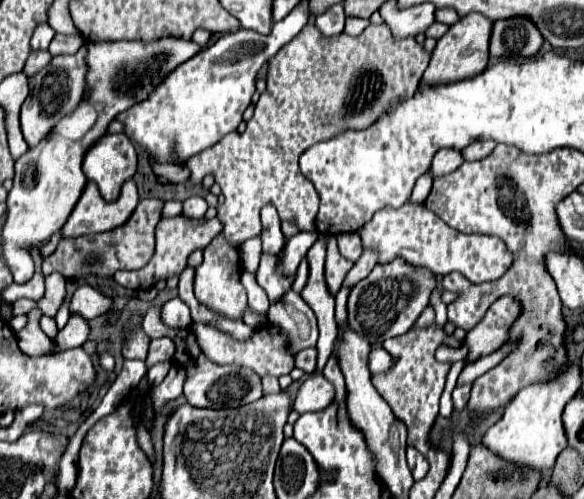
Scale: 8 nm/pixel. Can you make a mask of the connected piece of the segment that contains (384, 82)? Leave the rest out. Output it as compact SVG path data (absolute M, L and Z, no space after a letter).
M309 23L301 33L283 45L283 49L269 61L267 90L262 93L255 105L255 113L247 123L243 133L229 133L217 145L187 159L191 171L189 181L201 183L205 175L213 173L215 183L219 183L225 201L217 209L217 217L223 223L223 237L239 247L243 241L257 237L261 233L259 211L265 205L275 205L281 221L295 223L301 231L315 231L315 217L319 209L319 197L313 183L305 179L299 169L299 155L319 141L327 141L349 129L367 129L385 111L397 107L407 95L413 95L419 87L419 79L429 65L429 53L415 39L395 39L391 29L383 25L369 25L361 35L351 37L339 33L335 37L325 37L319 29Z

